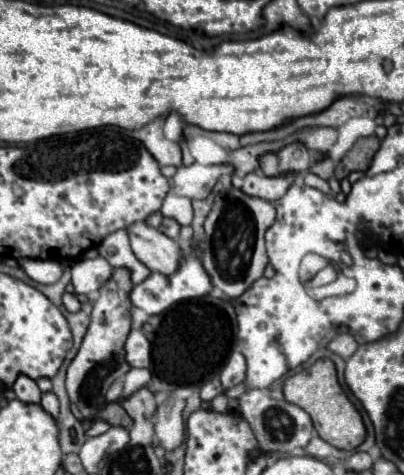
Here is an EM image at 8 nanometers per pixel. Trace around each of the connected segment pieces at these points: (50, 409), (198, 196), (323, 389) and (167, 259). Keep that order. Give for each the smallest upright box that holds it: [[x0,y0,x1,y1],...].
[[40,392,58,420],[172,162,232,200],[284,358,366,450],[128,222,182,274]]

